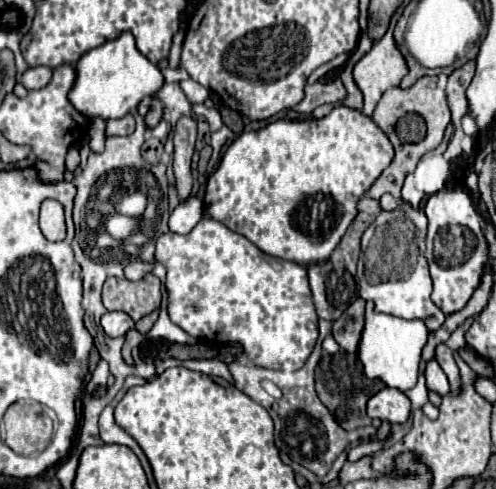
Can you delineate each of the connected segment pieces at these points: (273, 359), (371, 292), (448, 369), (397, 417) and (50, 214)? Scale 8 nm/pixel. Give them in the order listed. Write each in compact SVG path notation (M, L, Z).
M204 216L190 234L174 234L174 232L168 232L164 236L158 238L156 242L156 256L154 260L162 262L168 270L168 276L166 276L166 292L168 292L168 316L170 320L180 326L184 332L188 332L190 336L194 336L196 340L200 342L206 342L206 344L214 344L214 346L230 346L230 344L240 344L242 350L244 350L244 356L246 360L250 360L254 366L260 366L260 368L272 368L272 370L286 370L286 372L294 372L294 370L300 370L304 366L304 362L308 360L308 356L312 354L314 346L316 346L316 340L318 340L318 316L316 316L316 310L314 310L314 302L312 302L312 292L310 292L310 286L308 286L308 270L306 266L302 264L296 264L296 262L282 262L282 268L276 270L272 268L272 264L268 262L268 256L258 250L246 236L226 228L222 222L210 218L210 216Z
M416 264L412 276L404 282L390 282L390 284L376 284L376 286L372 286L368 282L360 282L358 292L364 300L372 300L376 304L378 312L386 312L386 314L400 316L400 318L406 318L406 320L422 320L430 332L438 330L438 326L442 326L442 322L444 322L442 310L430 300L432 278L430 278L428 266Z
M438 344L436 346L436 360L440 364L440 368L444 370L444 374L448 376L450 382L450 392L452 394L460 394L460 386L462 386L462 378L460 378L460 370L456 366L454 354L446 344Z
M384 388L368 400L368 416L390 424L404 424L410 418L410 400L400 390Z
M54 199L42 202L39 212L39 226L49 241L56 242L66 236L66 223L62 204Z

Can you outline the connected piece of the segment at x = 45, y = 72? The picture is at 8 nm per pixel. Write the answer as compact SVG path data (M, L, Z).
M34 66L22 74L22 84L28 90L38 90L38 88L46 86L50 82L50 78L52 78L52 70L48 66Z

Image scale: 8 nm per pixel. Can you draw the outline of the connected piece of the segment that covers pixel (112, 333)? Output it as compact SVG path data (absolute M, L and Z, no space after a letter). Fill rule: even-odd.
M106 312L102 316L102 328L106 336L118 338L124 336L130 328L134 328L134 320L126 312Z

